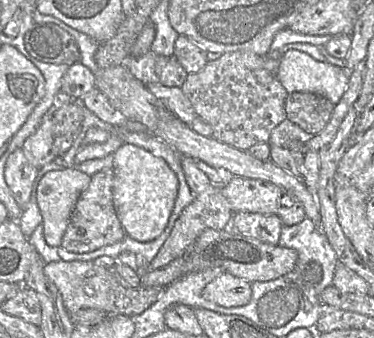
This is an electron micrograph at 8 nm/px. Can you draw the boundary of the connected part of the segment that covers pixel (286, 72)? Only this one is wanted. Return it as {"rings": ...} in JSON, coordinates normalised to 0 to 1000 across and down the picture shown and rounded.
{"rings":[[[775,145],[751,163],[738,210],[741,234],[770,275],[840,272],[893,308],[922,275],[933,225],[925,201],[850,180],[794,145]]]}

